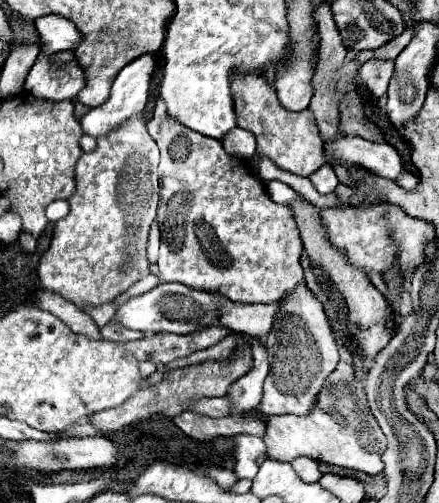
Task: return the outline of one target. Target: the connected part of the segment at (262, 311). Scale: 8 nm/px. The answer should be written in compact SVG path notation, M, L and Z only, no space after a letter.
M225 300L225 306L221 306L221 324L245 334L245 336L267 336L273 328L275 314L283 302L271 302L271 304L237 304L231 300Z

